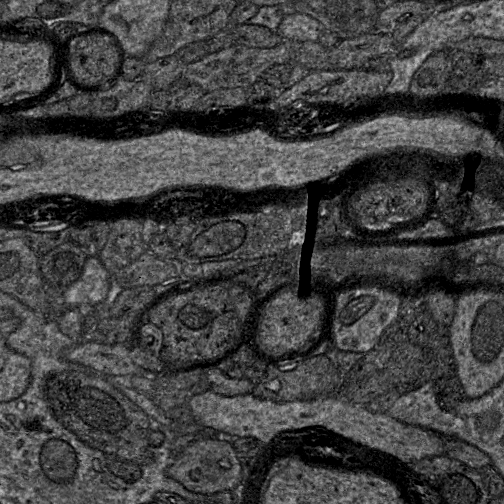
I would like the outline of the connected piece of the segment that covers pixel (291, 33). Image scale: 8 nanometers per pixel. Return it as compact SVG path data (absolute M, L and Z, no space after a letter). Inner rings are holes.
M295 12L283 16L277 35L283 41L318 41L324 30L323 25L315 18Z

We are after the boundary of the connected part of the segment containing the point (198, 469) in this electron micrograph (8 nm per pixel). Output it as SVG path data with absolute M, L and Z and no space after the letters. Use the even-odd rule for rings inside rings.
M199 439L190 443L166 469L166 475L193 493L212 495L232 491L242 478L242 462L232 443L217 439Z

